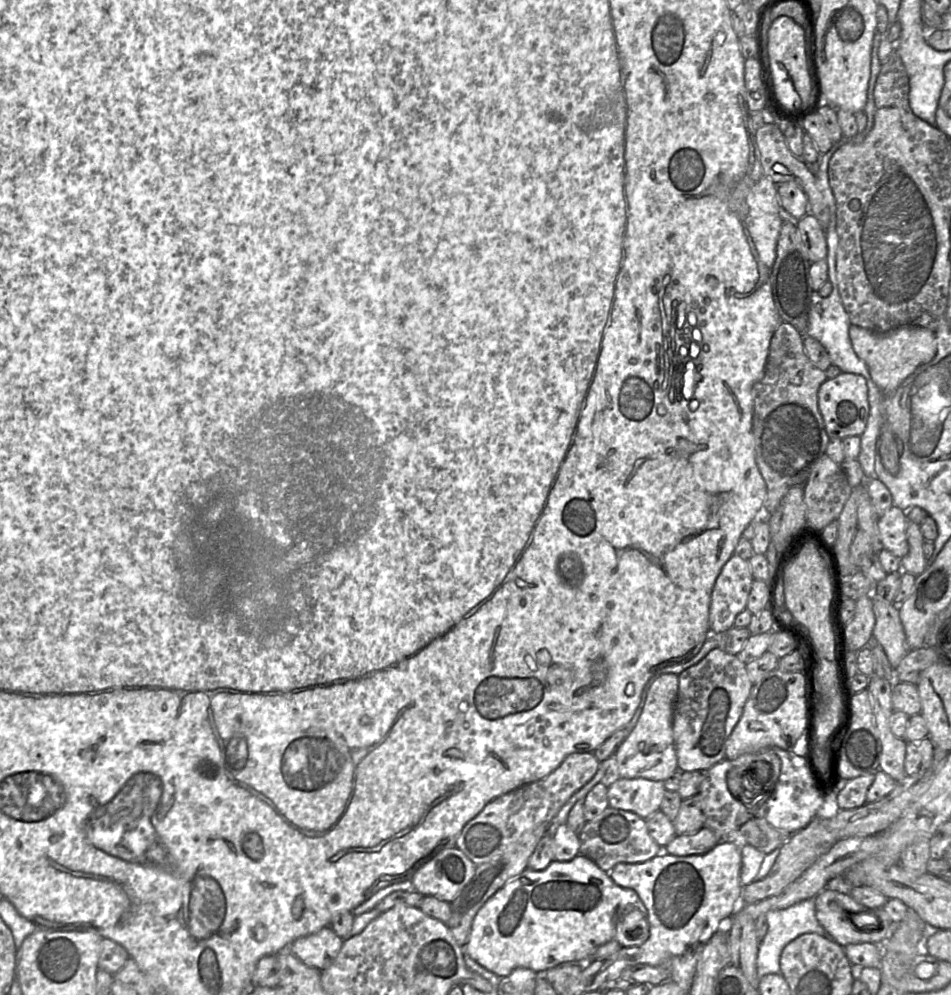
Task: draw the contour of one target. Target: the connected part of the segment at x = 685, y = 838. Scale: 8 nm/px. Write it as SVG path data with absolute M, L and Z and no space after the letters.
M702 827L695 833L676 834L663 852L675 856L701 855L709 852L720 841L720 837L712 830Z

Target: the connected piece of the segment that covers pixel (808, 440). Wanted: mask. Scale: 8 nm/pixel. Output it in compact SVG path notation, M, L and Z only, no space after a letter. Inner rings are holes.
M781 322L770 342L764 377L754 386L754 449L767 487L763 515L772 514L792 486L803 486L815 463L826 454L830 438L818 405L818 391L826 380L825 372L817 368L806 354L803 335L791 324Z

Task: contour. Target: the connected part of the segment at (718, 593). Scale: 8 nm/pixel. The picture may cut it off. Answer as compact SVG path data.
M733 554L721 569L711 592L711 634L720 634L733 627L736 616L746 609L754 581L748 561Z

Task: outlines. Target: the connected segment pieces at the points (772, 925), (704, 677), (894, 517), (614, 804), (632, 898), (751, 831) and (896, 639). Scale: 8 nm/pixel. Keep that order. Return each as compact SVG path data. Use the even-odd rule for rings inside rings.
M814 899L803 900L785 909L770 910L765 915L768 930L759 942L756 961L760 978L767 974L781 973L781 953L798 936L816 933L832 939L816 918Z
M719 647L712 649L700 662L678 675L678 695L674 706L673 736L677 765L682 771L706 771L726 758L727 740L738 723L753 683L748 677L746 664L736 655Z
M892 506L878 520L882 548L899 558L904 557L909 551L907 521L906 512L896 506Z
M615 778L608 786L609 807L631 811L647 819L660 810L665 790L662 781Z
M578 854L570 861L553 860L542 871L525 869L521 874L508 881L476 914L463 953L468 954L477 963L494 974L507 977L516 968L528 968L537 974L568 963L585 963L590 961L595 951L603 944L616 940L622 947L641 946L650 934L648 911L638 894L629 888L618 886L608 872L601 870L592 860ZM638 909L643 918L638 928L641 935L628 939L623 934L622 917Z
M752 817L739 828L747 844L765 855L780 848L792 834L770 825L764 818Z
M873 598L873 611L875 614L873 641L883 648L895 669L910 651L899 615L899 606L894 602Z

